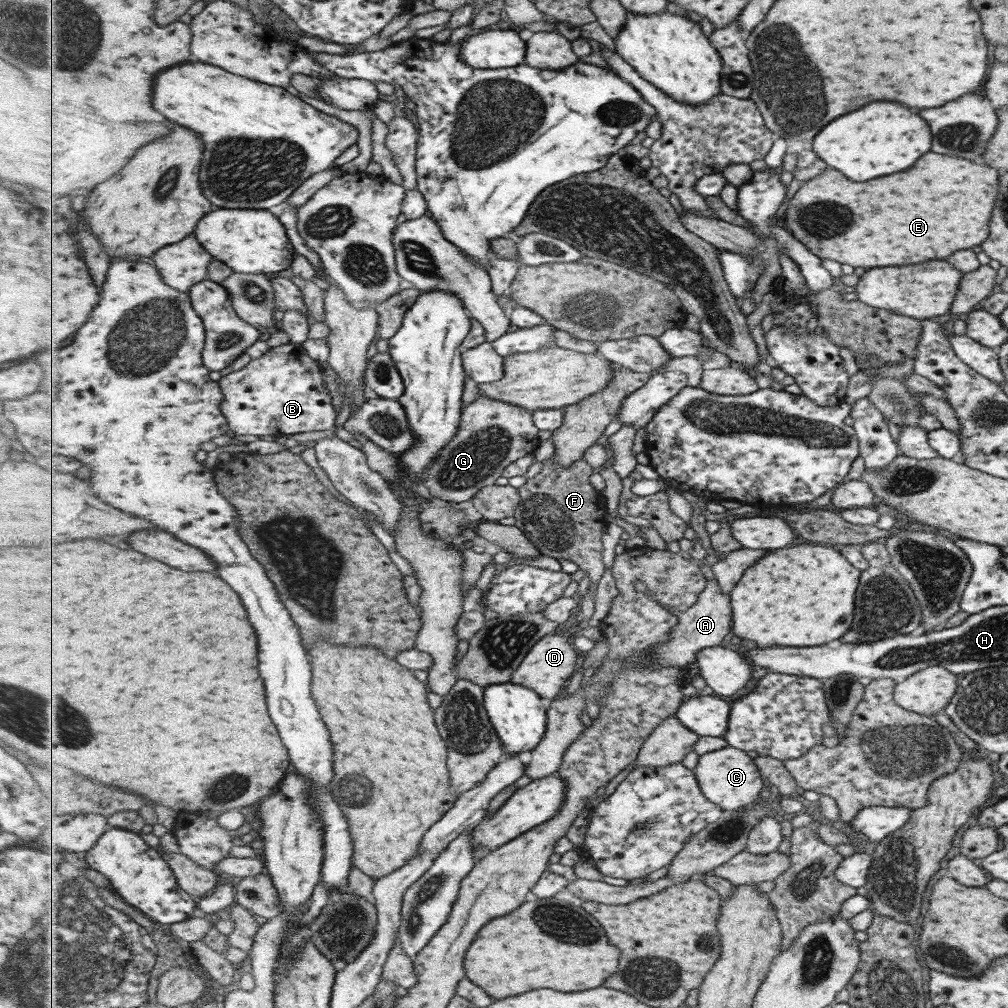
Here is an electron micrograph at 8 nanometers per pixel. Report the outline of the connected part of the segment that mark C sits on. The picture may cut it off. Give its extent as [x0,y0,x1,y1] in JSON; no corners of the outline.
[694,746,767,812]

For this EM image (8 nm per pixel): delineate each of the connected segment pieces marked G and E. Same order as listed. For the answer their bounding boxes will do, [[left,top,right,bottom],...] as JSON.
[[425,395,540,503],[784,152,997,268]]

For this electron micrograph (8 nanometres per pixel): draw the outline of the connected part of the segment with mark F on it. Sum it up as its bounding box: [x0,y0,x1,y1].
[515,459,607,623]

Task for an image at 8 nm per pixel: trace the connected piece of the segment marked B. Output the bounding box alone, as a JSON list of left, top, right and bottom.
[218,343,336,437]

